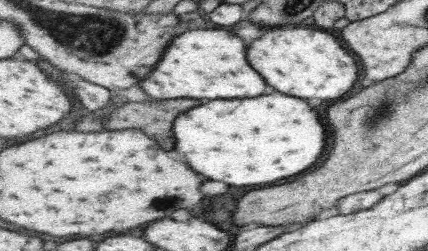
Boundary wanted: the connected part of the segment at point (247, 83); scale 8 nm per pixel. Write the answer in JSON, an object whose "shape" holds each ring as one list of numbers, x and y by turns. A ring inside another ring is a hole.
{"shape":[[194,29,168,45,164,61,152,69,152,77,140,81,140,87,154,100,178,99,244,99,258,97,266,91,266,81,246,59,246,43,222,29]]}

